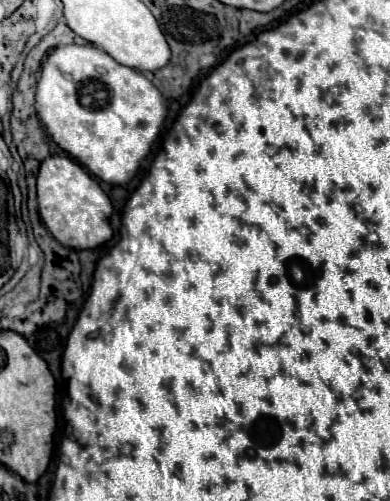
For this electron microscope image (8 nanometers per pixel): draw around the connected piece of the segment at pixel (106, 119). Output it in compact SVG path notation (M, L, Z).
M65 45L49 53L37 79L35 109L51 139L111 185L123 185L137 173L167 115L161 93L141 71L119 65L93 45Z

